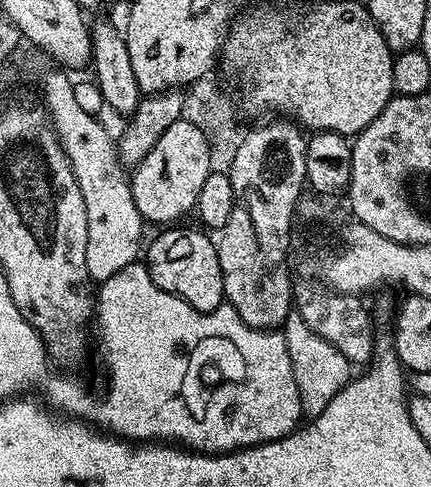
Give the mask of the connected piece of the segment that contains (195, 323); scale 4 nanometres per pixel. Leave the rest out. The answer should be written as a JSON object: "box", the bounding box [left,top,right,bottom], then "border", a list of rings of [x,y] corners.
{"box":[45,263,303,453],"border":[[[134,263],[123,267],[123,271],[111,275],[111,279],[100,282],[95,293],[95,326],[101,336],[101,357],[105,360],[105,369],[109,372],[109,390],[105,393],[105,402],[101,402],[87,386],[73,377],[49,377],[45,381],[45,397],[48,408],[63,411],[64,416],[75,417],[92,422],[94,426],[108,431],[118,437],[138,443],[153,443],[158,439],[172,439],[182,446],[199,453],[231,453],[234,449],[246,449],[252,445],[262,445],[275,439],[283,439],[288,433],[298,428],[303,421],[303,412],[299,399],[299,390],[292,371],[291,358],[287,353],[287,343],[281,331],[272,329],[253,329],[228,303],[222,303],[219,308],[210,313],[200,313],[195,307],[188,305],[183,299],[155,287],[149,278],[149,266],[144,263]]]}

